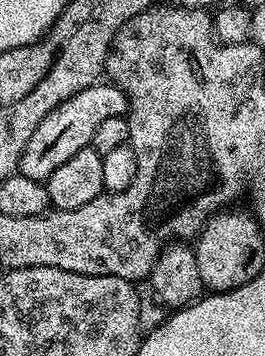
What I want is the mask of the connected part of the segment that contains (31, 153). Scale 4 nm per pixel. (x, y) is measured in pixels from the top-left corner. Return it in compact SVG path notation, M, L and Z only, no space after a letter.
M97 81L56 106L39 123L20 158L19 174L45 182L54 169L91 144L98 125L107 117L127 114L128 99L116 84Z

